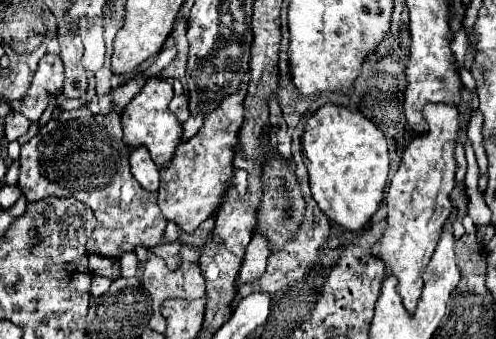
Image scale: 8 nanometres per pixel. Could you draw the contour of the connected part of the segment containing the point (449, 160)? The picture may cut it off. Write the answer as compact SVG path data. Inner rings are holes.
M427 103L423 109L423 117L429 123L429 131L423 137L413 139L407 149L403 151L401 164L397 173L391 179L391 187L385 193L385 203L387 203L387 229L383 233L383 237L373 245L371 255L381 259L385 263L385 275L395 275L397 277L397 293L401 293L403 305L405 309L413 315L417 301L421 297L423 291L423 271L427 267L427 263L431 261L431 255L437 247L439 235L441 235L441 227L443 221L449 217L451 213L451 193L455 189L455 169L457 169L457 161L455 161L455 143L457 143L457 135L461 129L461 111L457 105L447 105L447 103Z

